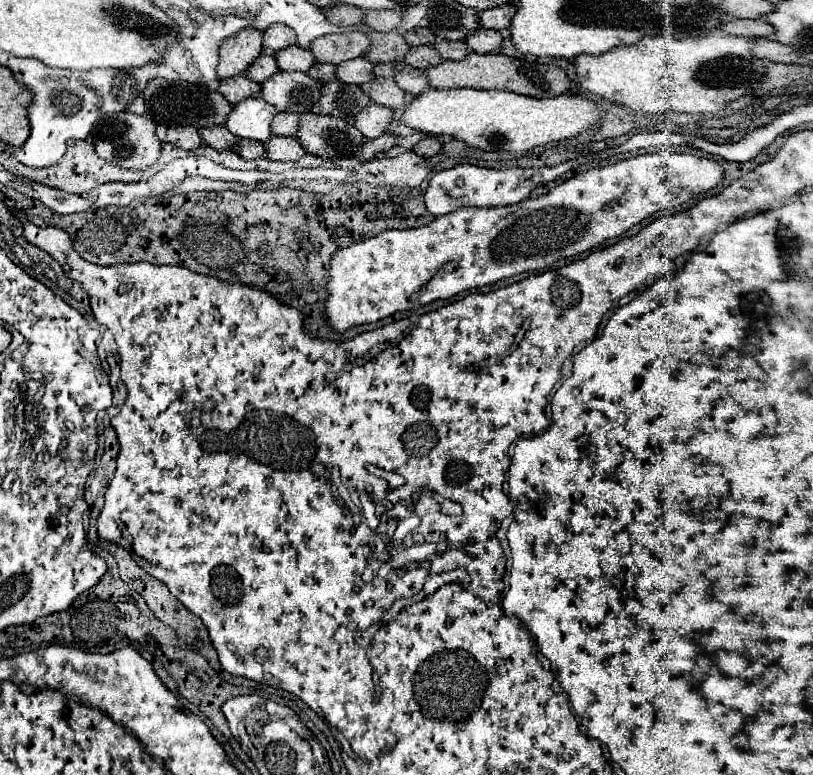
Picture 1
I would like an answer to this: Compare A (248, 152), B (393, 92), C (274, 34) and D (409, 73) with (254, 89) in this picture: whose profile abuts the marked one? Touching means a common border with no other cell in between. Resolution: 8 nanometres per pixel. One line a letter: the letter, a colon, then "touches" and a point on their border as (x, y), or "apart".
A: apart
B: apart
C: apart
D: apart

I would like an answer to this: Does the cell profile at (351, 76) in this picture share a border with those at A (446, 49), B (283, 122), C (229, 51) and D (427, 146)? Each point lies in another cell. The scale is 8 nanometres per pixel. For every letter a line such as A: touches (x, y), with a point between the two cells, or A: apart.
A: apart
B: apart
C: apart
D: apart

